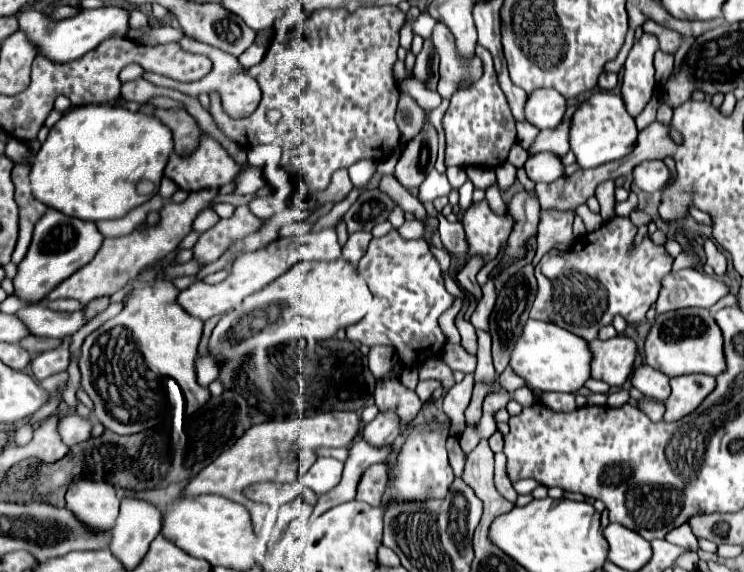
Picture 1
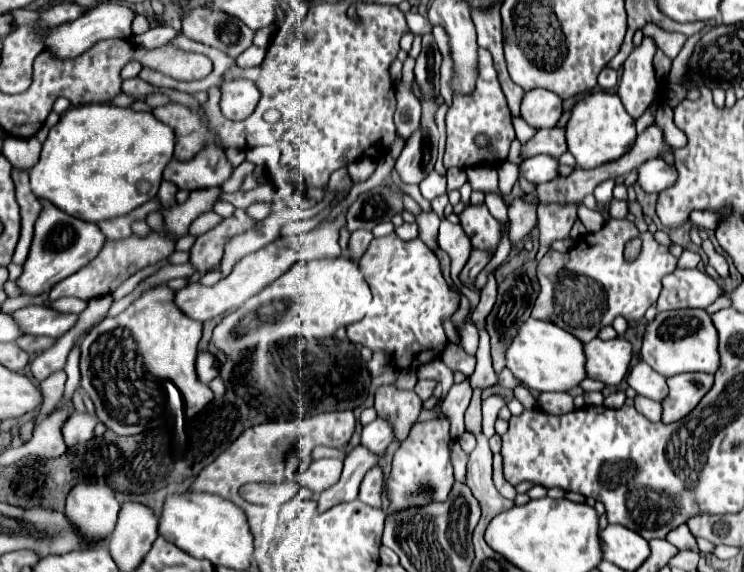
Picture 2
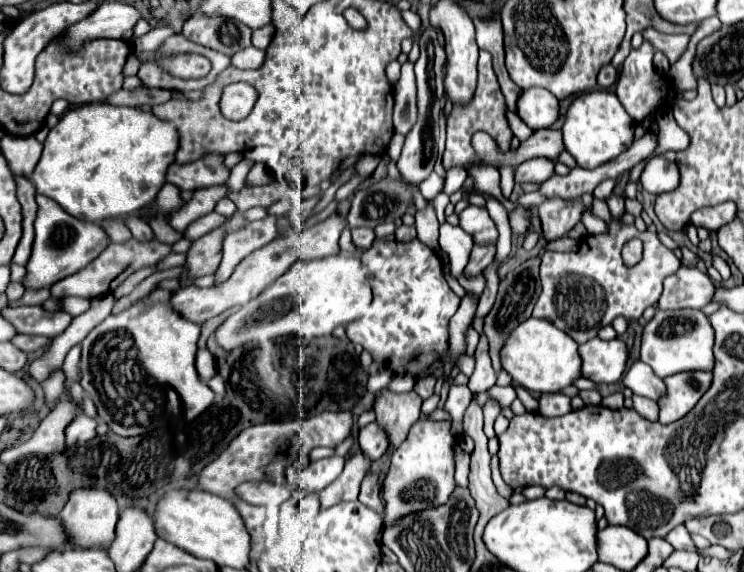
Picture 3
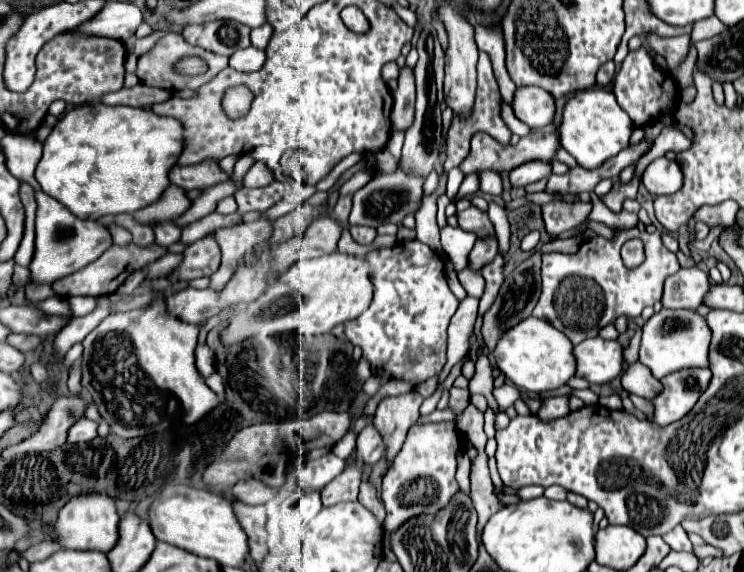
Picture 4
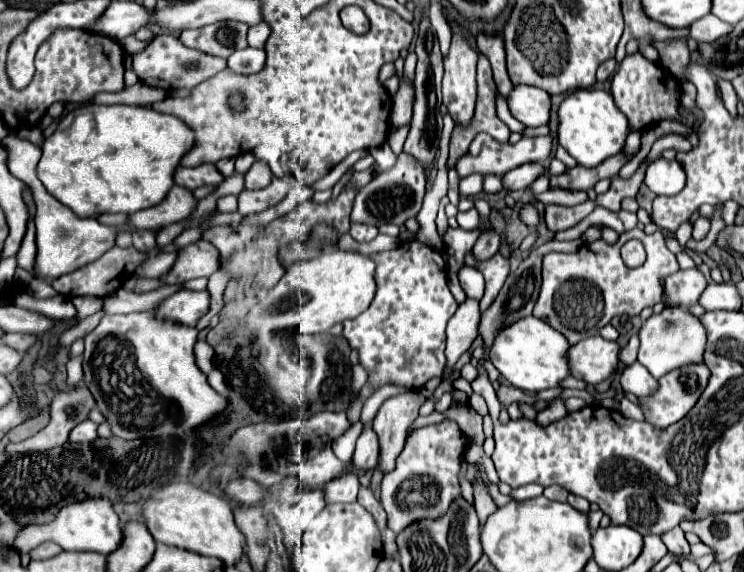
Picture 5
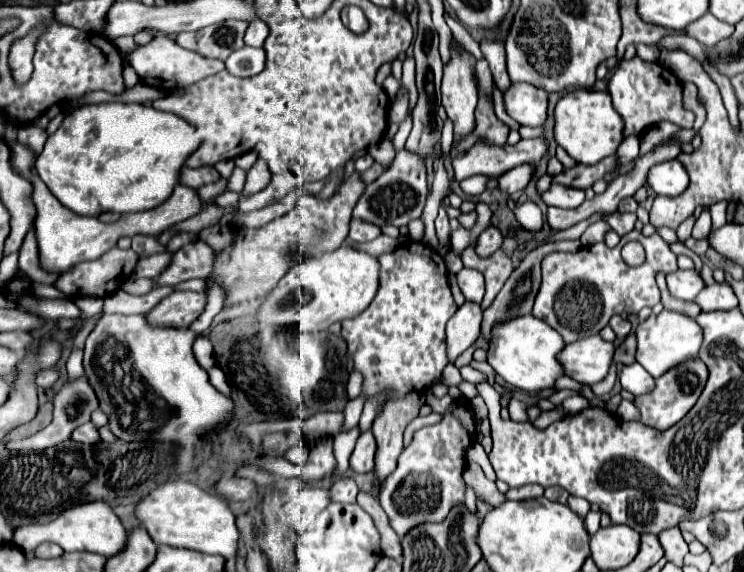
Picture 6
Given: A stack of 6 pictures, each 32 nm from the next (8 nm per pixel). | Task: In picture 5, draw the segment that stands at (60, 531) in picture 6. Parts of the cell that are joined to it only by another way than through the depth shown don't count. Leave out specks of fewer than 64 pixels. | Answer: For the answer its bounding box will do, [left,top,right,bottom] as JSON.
[14,498,122,554]

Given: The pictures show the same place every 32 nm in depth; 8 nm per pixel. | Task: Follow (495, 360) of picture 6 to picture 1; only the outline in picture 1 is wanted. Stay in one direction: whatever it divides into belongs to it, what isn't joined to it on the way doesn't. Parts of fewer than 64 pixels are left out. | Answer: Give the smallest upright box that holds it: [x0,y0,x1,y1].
[510,320,592,392]

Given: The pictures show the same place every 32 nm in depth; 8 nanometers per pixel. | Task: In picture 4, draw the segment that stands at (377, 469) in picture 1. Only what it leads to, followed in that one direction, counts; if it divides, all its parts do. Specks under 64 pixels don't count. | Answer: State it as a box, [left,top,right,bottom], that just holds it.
[358,480,386,520]

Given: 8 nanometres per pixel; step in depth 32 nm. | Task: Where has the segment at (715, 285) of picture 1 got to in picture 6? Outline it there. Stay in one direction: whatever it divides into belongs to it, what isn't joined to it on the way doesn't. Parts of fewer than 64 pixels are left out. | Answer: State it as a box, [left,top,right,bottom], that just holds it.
[666,270,706,302]

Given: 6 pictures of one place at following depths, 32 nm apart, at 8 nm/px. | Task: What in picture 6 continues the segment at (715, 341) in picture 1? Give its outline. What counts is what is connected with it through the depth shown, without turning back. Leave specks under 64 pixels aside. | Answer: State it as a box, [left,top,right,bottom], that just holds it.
[636,310,704,378]

